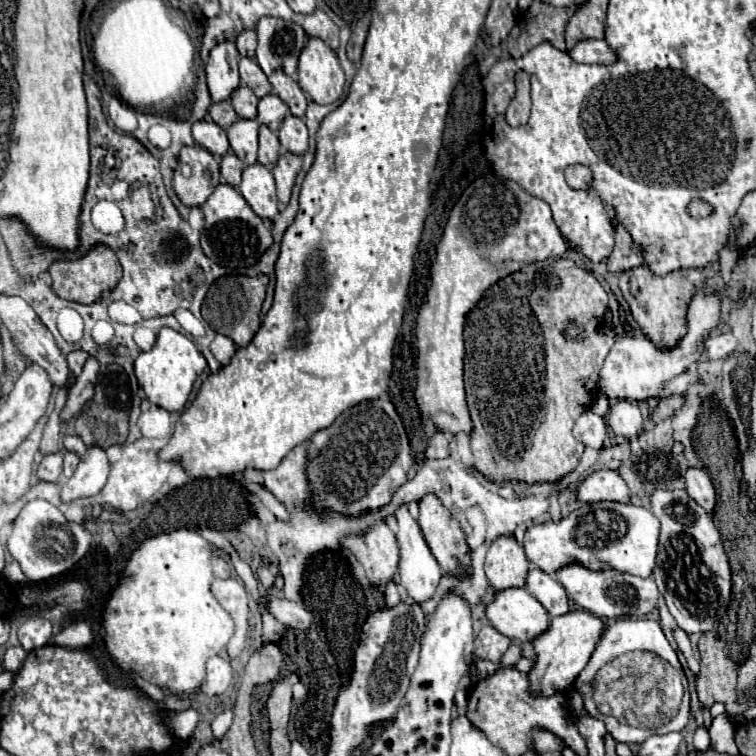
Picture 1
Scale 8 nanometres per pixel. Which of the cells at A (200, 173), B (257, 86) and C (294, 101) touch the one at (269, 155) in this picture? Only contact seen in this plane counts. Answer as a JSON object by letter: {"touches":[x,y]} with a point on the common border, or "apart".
{"A":"apart","B":"apart","C":"apart"}

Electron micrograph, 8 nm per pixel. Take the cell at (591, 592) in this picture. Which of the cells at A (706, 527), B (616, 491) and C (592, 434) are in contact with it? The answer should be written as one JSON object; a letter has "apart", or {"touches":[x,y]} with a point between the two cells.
{"A":{"touches":[656,585]},"B":"apart","C":"apart"}

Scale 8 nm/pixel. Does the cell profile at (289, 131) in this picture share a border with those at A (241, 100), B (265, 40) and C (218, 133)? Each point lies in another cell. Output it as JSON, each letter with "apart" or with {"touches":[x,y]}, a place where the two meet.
{"A":"apart","B":"apart","C":"apart"}

